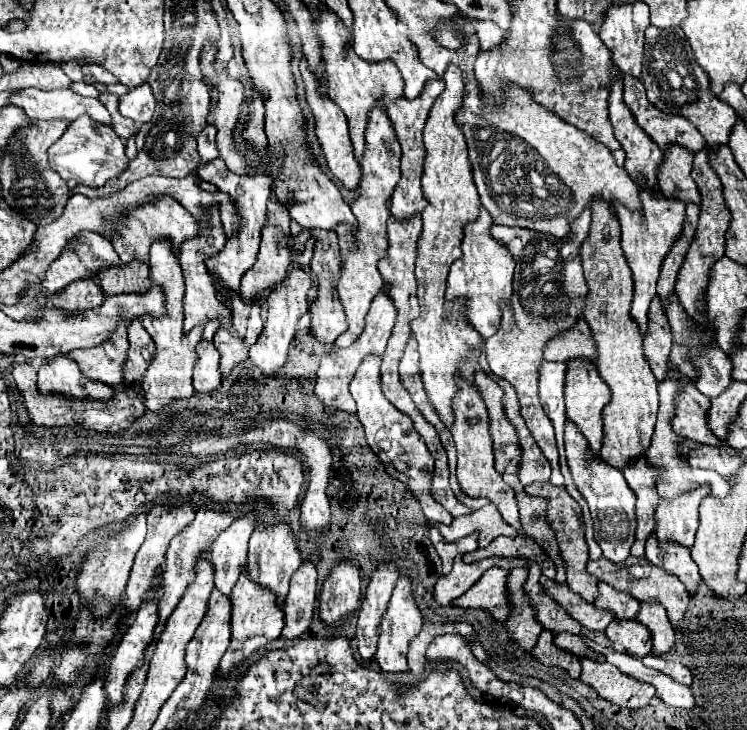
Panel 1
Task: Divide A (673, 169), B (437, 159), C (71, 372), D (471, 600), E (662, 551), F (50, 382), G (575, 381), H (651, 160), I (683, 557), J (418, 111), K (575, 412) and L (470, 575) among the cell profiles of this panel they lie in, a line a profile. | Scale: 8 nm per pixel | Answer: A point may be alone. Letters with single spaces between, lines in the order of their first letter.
A
B
C F
D
E I
G K
H
J
L

